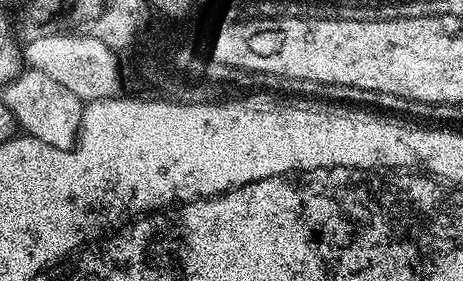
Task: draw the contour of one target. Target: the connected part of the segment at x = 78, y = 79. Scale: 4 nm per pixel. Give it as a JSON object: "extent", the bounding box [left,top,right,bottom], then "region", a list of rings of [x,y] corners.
{"extent":[22,32,120,102],"region":[[[78,32],[43,35],[29,40],[22,50],[23,61],[36,72],[44,73],[65,86],[85,102],[115,97],[120,88],[120,64],[115,49],[91,34]]]}

